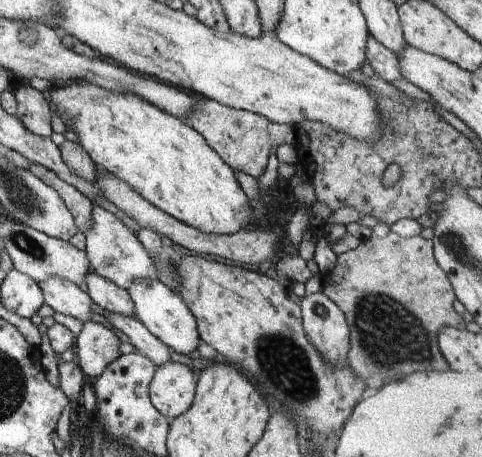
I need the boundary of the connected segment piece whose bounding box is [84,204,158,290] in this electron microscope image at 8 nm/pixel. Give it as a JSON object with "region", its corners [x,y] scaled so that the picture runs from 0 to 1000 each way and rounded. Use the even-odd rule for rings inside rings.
{"region":[[[195,446],[191,455],[191,495],[178,516],[178,556],[189,586],[212,608],[237,617],[241,626],[266,635],[270,621],[299,613],[299,608],[328,606],[326,586],[309,551],[299,543],[290,523],[253,488],[232,464]]]}

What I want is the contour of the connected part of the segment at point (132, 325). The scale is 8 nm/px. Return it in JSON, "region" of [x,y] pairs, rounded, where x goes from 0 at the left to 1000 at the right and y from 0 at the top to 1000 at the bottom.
{"region":[[[224,678],[216,694],[237,718],[253,722],[270,740],[284,770],[311,783],[324,801],[344,796],[353,788],[351,757],[328,744],[282,691],[257,691]]]}

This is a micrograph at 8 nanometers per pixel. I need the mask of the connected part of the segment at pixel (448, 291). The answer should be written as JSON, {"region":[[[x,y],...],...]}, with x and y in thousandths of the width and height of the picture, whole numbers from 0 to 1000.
{"region":[[[809,505],[801,516],[784,519],[772,514],[753,525],[739,543],[724,545],[718,551],[701,558],[701,589],[691,586],[683,597],[670,606],[664,606],[664,630],[691,656],[710,683],[714,683],[722,713],[726,720],[726,766],[722,768],[722,805],[743,823],[751,827],[751,836],[759,840],[763,853],[788,853],[790,845],[797,845],[805,836],[822,836],[822,829],[836,829],[842,818],[855,814],[867,814],[867,810],[892,810],[892,805],[909,805],[909,810],[925,810],[929,805],[927,790],[919,775],[913,770],[911,753],[907,746],[907,729],[913,718],[921,713],[934,713],[938,718],[967,720],[967,705],[959,691],[950,689],[942,681],[942,656],[946,646],[942,632],[925,604],[925,597],[909,582],[898,554],[898,530],[882,523],[873,512],[851,521],[834,521],[820,508]]]}

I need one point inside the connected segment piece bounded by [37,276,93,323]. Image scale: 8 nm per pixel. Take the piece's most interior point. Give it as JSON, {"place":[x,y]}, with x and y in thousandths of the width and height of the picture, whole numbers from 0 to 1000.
{"place":[131,648]}

